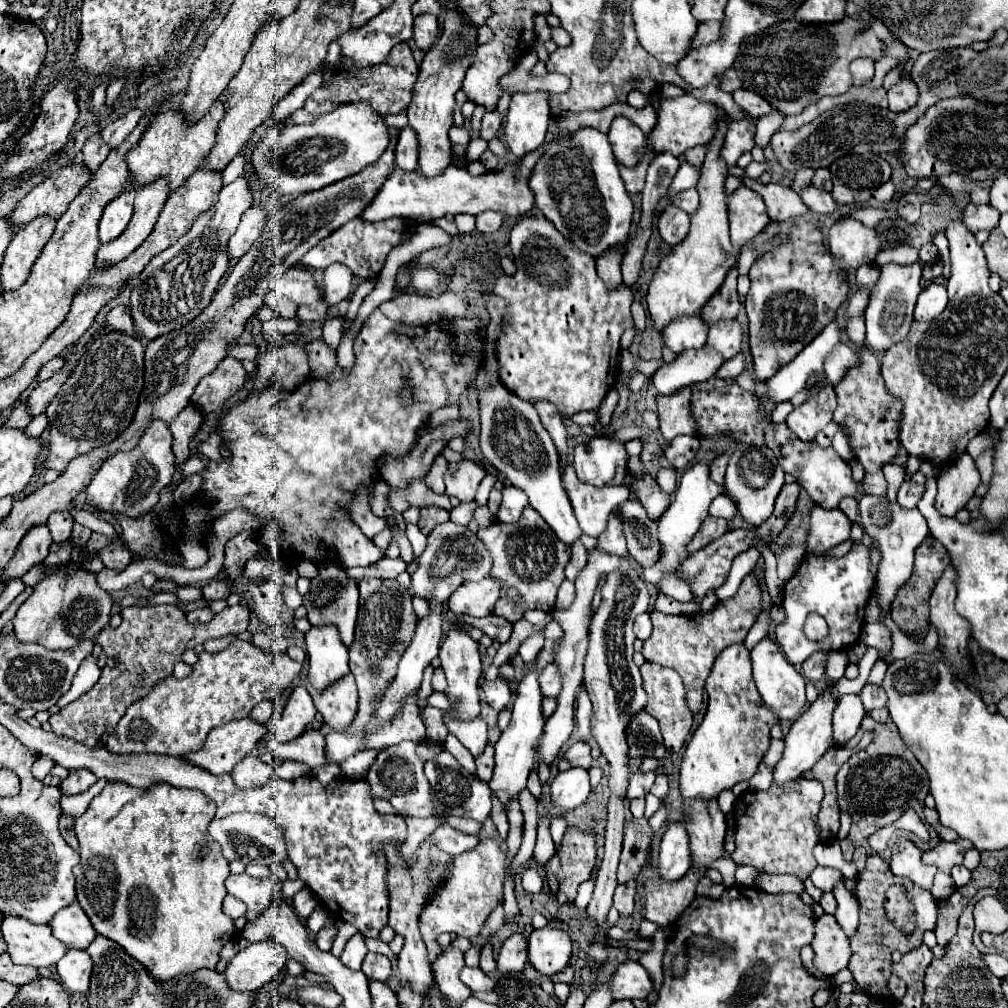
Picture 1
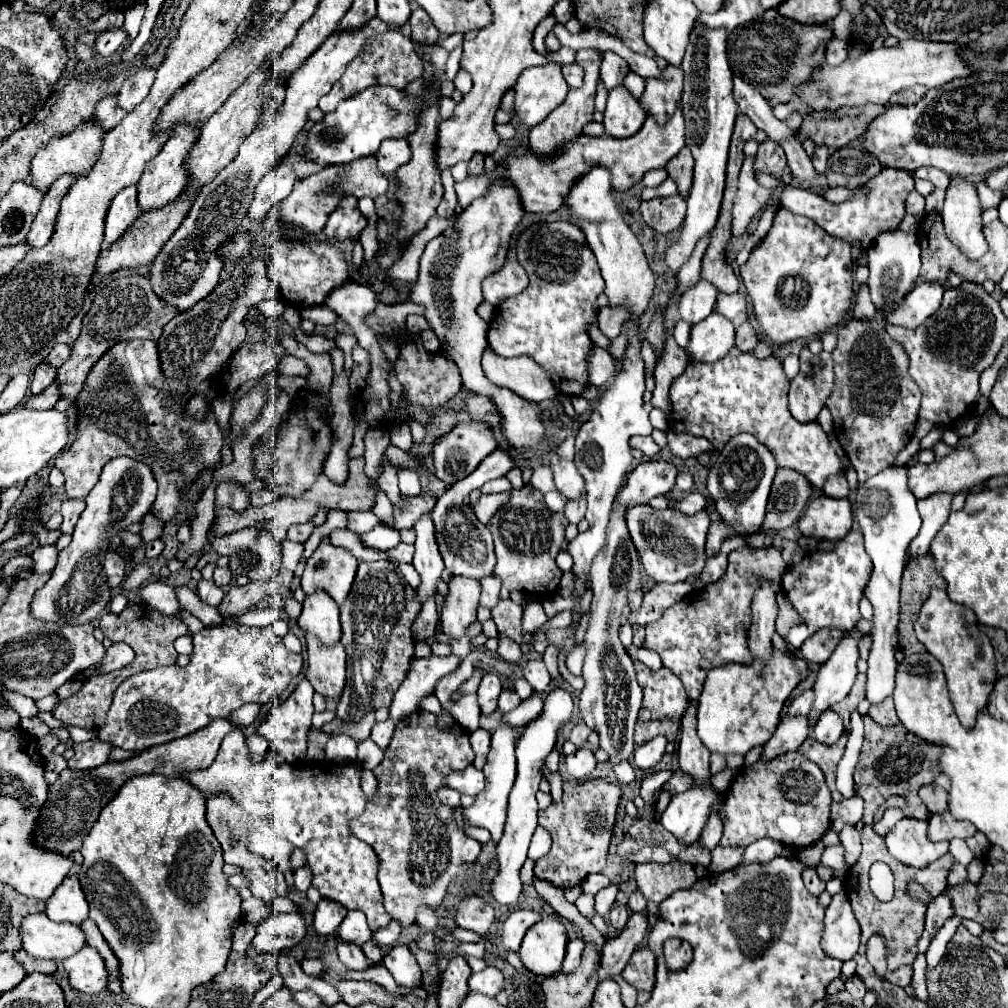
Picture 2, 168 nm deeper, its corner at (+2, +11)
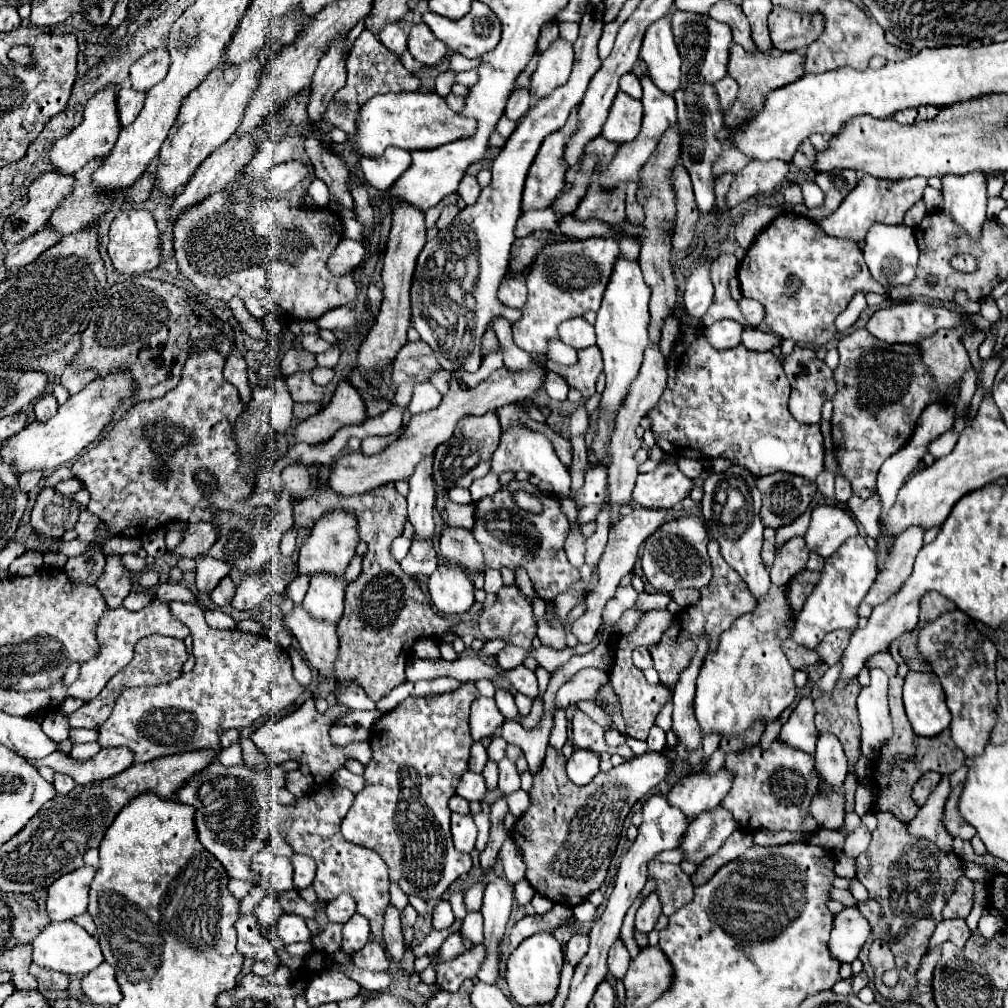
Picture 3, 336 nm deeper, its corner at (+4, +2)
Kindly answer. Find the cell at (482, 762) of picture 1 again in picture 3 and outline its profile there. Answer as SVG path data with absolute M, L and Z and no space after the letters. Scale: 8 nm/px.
M478 741L472 745L472 755L470 755L470 771L474 773L482 773L484 765L486 765L486 747Z

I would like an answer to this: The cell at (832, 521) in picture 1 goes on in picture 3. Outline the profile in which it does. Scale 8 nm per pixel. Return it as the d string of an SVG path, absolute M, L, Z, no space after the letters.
M816 505L804 539L810 551L830 557L848 537L854 535L858 535L858 527L850 513L836 505Z

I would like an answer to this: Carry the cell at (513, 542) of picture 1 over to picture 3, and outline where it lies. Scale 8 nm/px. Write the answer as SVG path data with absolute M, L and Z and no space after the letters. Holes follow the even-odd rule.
M514 479L512 489L502 489L492 497L482 497L480 501L474 501L474 519L476 521L472 527L472 535L482 547L486 567L488 569L524 567L528 571L538 595L546 603L550 603L556 595L566 591L566 587L580 577L578 569L568 563L568 559L562 551L562 545L570 531L570 523L560 509L558 497L542 495L542 491L536 485ZM516 489L526 489L532 495L538 495L544 505L544 513L530 515L526 511L520 511L512 501L512 493Z

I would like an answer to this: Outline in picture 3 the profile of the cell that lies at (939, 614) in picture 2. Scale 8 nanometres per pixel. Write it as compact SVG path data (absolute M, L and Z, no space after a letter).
M950 611L940 615L936 621L928 623L920 631L918 651L930 661L934 673L938 675L946 703L952 713L952 741L962 749L966 757L978 757L984 753L990 743L990 733L998 721L998 691L996 691L996 675L994 663L998 657L996 647L988 637L980 635L974 627L974 621L962 611Z

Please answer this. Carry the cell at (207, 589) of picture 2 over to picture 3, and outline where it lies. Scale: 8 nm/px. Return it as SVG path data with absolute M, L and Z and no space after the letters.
M198 555L196 559L196 587L198 591L210 593L218 581L222 581L230 573L230 563L222 563L208 555Z

